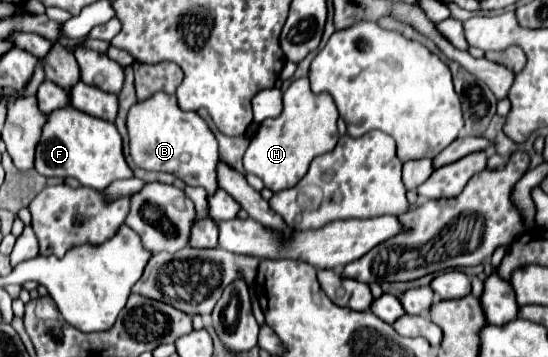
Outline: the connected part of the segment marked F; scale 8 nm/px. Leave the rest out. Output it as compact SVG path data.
M72 106L54 110L54 114L46 116L46 124L36 146L34 170L38 174L44 172L44 176L72 176L82 186L94 190L104 190L110 182L120 178L132 178L132 170L122 154L122 140L116 126L112 122L88 116Z

